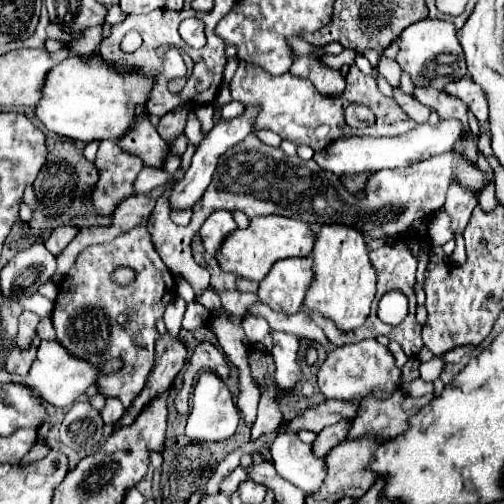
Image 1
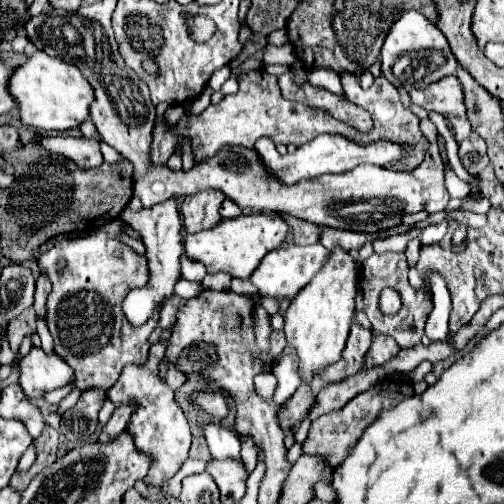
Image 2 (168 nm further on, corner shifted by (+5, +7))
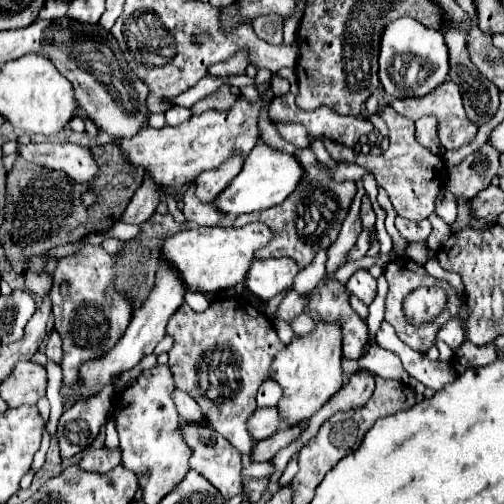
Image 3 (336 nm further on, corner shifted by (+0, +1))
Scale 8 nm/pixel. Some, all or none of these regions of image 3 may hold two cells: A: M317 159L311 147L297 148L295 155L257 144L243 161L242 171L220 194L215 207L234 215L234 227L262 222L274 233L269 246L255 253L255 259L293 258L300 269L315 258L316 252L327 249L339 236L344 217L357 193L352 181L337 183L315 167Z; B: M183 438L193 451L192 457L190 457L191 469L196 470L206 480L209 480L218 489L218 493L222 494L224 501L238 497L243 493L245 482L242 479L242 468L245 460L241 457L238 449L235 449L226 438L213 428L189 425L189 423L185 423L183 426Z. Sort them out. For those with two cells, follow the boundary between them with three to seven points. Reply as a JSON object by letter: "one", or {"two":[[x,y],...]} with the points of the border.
{"A":{"two":[[295,155],[306,167],[305,176],[285,200],[267,208],[240,213],[236,217]]},"B":"one"}

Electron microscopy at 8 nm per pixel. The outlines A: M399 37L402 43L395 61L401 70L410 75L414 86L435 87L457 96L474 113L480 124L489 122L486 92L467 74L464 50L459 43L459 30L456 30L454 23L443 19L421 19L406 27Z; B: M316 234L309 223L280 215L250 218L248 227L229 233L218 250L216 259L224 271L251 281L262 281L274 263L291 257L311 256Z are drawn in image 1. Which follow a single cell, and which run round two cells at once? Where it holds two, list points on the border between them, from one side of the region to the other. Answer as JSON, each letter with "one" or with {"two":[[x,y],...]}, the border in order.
{"A":{"two":[[467,74],[450,81],[443,89]]},"B":"one"}

